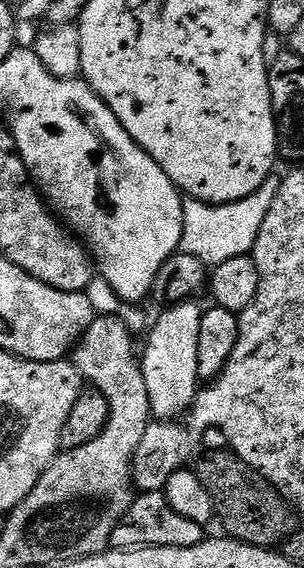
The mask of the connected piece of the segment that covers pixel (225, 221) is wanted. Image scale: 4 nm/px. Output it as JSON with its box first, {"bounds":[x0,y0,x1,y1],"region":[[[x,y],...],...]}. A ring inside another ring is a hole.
{"bounds":[181,178,278,269],"region":[[[268,178],[256,193],[235,203],[202,203],[199,199],[187,198],[182,204],[181,254],[196,257],[210,269],[224,261],[232,261],[232,257],[250,255],[260,233],[260,225],[264,225],[264,217],[268,217],[268,209],[272,209],[278,184],[277,178]]]}

